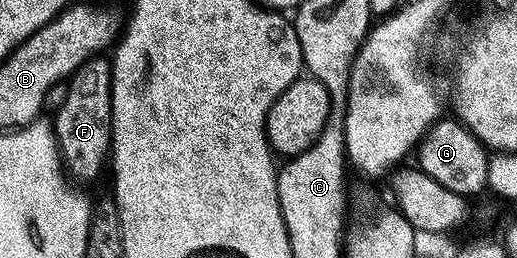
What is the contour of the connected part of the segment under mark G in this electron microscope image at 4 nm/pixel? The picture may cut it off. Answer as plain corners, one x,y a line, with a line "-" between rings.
438,119
418,143
417,154
417,169
432,176
432,180
448,188
448,192
473,196
487,189
488,160
490,159
487,147
483,146
482,141
457,119

